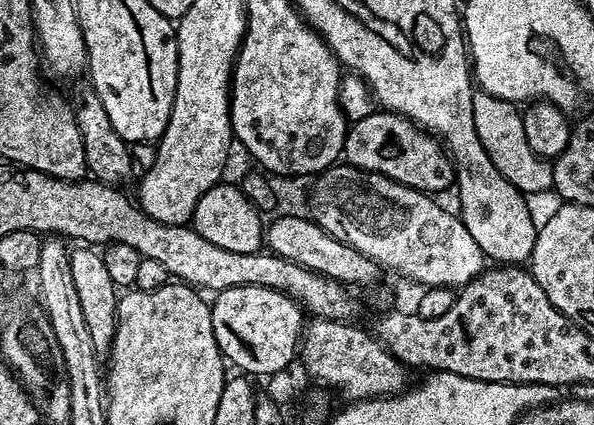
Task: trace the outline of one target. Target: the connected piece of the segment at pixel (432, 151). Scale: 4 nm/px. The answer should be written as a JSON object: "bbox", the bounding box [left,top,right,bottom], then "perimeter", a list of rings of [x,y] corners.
{"bbox":[344,112,455,192],"perimeter":[[[375,112],[353,123],[346,132],[344,158],[351,166],[383,174],[423,192],[451,189],[455,181],[454,164],[442,143],[403,114]]]}

